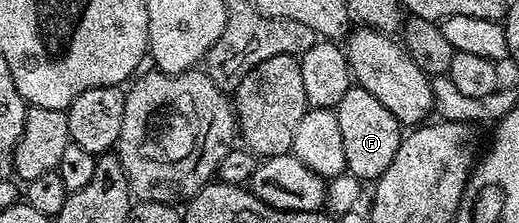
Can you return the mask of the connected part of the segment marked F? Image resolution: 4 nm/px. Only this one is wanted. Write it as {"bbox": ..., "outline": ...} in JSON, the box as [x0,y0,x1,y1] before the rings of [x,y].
{"bbox":[335,86,402,182],"outline":[[[354,86],[346,90],[342,102],[335,108],[338,130],[342,130],[342,151],[346,153],[346,172],[363,182],[375,182],[390,166],[402,139],[402,125],[374,94]]]}

